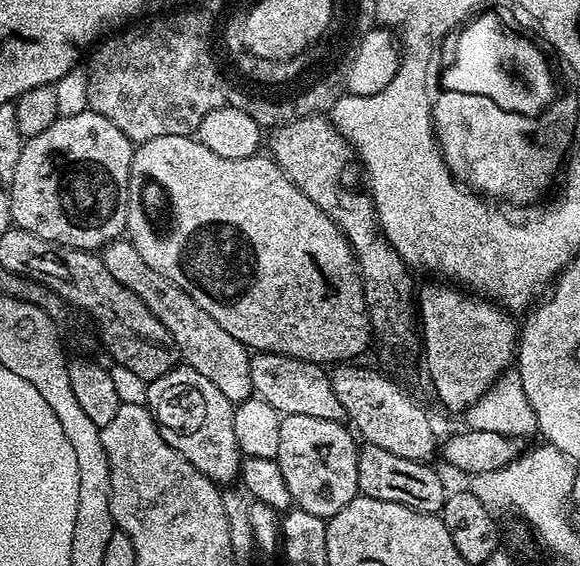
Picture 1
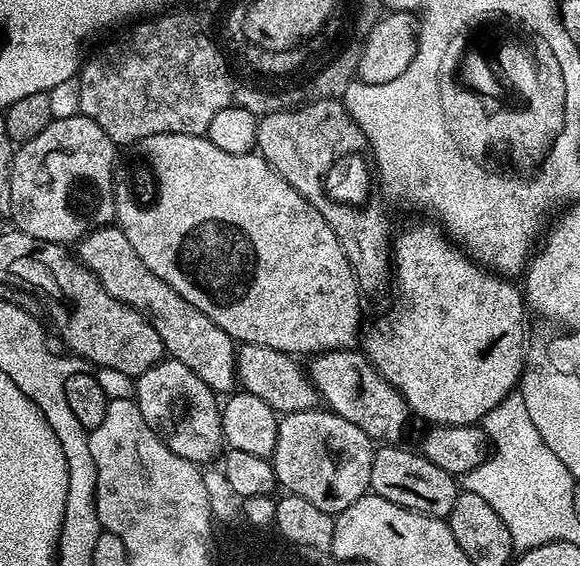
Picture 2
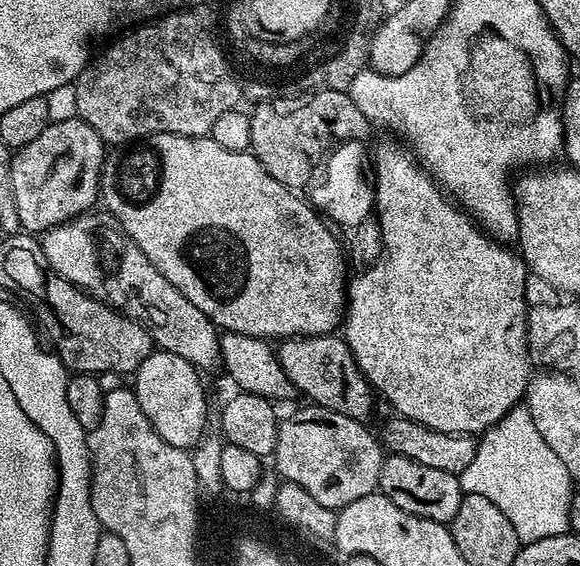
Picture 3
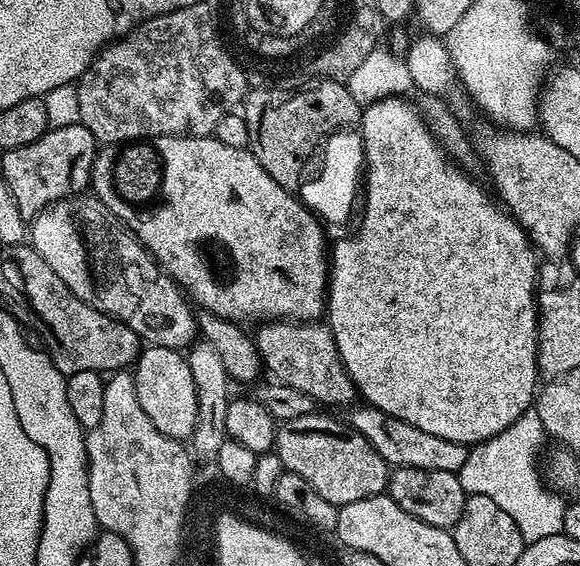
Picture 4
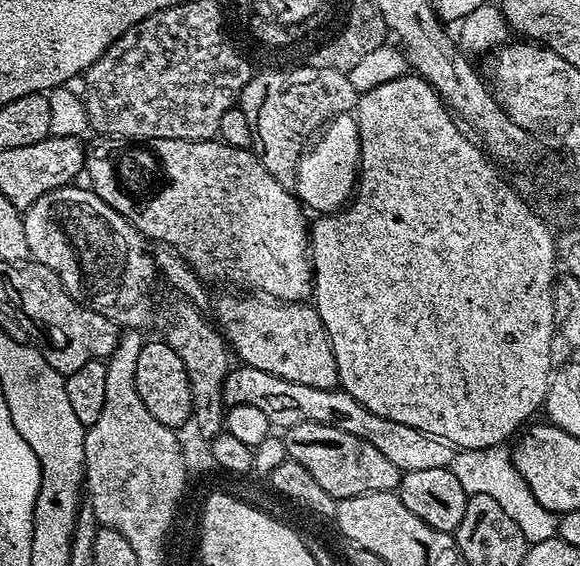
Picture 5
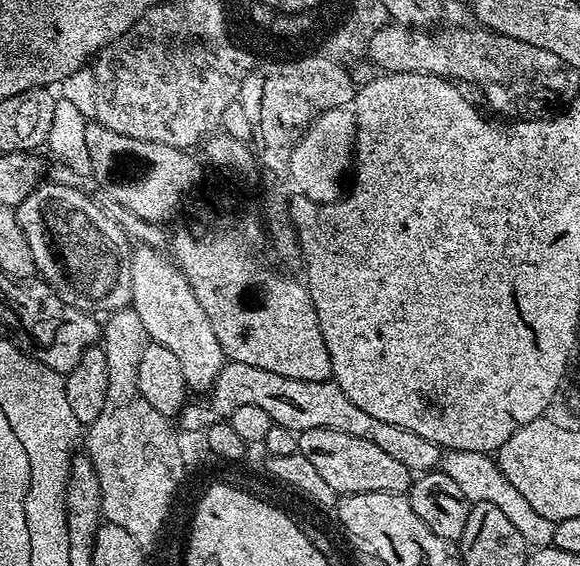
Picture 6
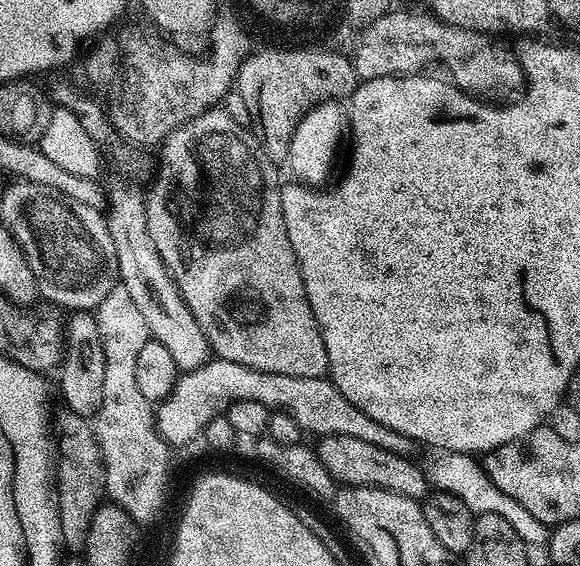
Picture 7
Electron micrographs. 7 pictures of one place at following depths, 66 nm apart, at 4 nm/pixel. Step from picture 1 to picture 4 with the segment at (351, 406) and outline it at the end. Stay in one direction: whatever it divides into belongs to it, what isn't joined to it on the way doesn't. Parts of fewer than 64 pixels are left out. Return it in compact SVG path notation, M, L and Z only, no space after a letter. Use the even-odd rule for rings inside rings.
M270 320L259 325L254 332L256 352L260 355L265 369L273 372L279 383L311 397L314 402L322 404L348 404L357 399L356 386L338 354L334 334L324 322L297 322L287 320Z

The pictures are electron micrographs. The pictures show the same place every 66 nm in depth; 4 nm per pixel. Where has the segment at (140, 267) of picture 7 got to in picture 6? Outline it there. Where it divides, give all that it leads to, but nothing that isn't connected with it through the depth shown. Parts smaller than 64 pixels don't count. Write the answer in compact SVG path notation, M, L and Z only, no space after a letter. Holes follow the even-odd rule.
M148 245L136 247L131 249L126 264L132 296L130 306L141 319L149 339L177 355L188 388L195 393L205 393L211 389L226 363L221 342L215 337L198 298L195 298L190 284L175 263Z

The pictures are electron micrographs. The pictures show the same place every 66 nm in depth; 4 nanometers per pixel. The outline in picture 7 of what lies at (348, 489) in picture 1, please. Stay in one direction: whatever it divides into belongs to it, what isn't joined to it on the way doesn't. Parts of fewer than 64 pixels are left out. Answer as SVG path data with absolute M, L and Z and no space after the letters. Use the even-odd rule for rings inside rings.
M321 436L315 445L316 457L326 466L333 480L344 486L354 488L381 488L394 494L402 494L417 502L423 501L430 485L425 469L420 468L408 456L399 456L397 452L362 442L362 438L349 436Z

